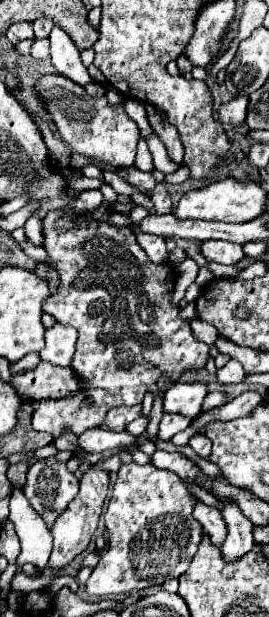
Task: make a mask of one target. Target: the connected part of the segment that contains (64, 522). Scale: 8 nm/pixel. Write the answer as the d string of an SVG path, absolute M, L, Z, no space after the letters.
M91 467L83 475L81 489L79 489L77 497L69 503L67 511L55 521L55 525L51 529L53 553L49 557L49 567L53 571L59 571L59 569L67 567L77 555L81 555L87 549L87 545L89 545L89 541L91 541L91 537L93 537L93 533L97 529L97 519L101 515L101 505L103 505L103 501L107 497L107 489L109 489L109 473L107 471Z

